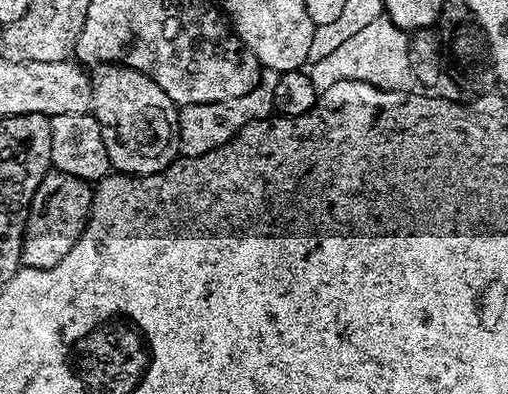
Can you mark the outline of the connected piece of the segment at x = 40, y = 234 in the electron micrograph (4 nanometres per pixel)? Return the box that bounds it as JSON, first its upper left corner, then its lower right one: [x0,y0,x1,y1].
[20,172,93,268]

